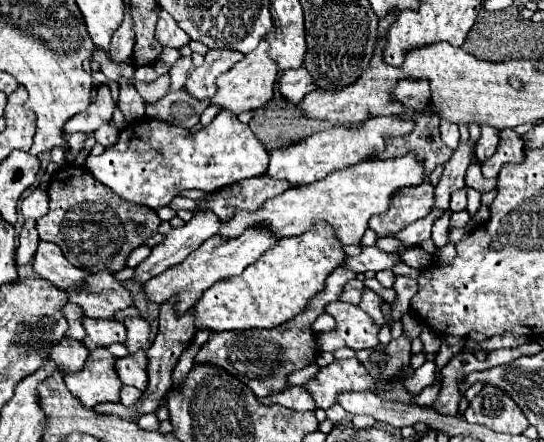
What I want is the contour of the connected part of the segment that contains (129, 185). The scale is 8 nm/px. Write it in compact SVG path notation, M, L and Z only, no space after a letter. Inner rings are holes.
M221 111L209 127L195 135L175 125L163 125L161 121L145 121L135 129L125 129L117 145L99 157L89 155L85 167L119 197L157 209L169 205L181 189L217 191L235 181L265 175L269 153L249 125L241 123L237 115Z

